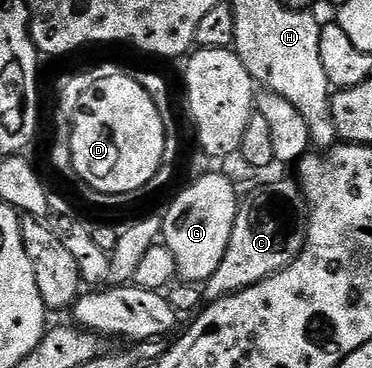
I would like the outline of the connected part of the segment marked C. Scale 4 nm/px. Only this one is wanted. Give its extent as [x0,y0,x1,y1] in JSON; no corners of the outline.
[203,179,308,301]

